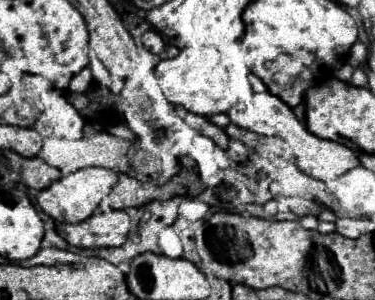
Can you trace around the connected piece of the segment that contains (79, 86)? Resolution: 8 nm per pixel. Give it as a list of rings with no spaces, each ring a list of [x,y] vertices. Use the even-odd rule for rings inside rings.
[[[83,68],[79,74],[75,74],[75,78],[71,78],[71,90],[73,92],[85,92],[87,88],[89,88],[89,84],[91,84],[91,70],[89,68]]]

